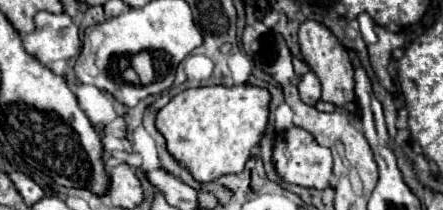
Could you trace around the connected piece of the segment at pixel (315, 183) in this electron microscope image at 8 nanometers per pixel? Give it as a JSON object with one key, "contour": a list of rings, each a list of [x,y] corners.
{"contour":[[[297,126],[285,130],[283,136],[275,138],[275,142],[273,142],[273,164],[275,164],[277,174],[289,184],[299,184],[305,188],[323,190],[323,188],[329,188],[331,180],[333,180],[331,150],[319,146],[307,130],[297,128]]]}

